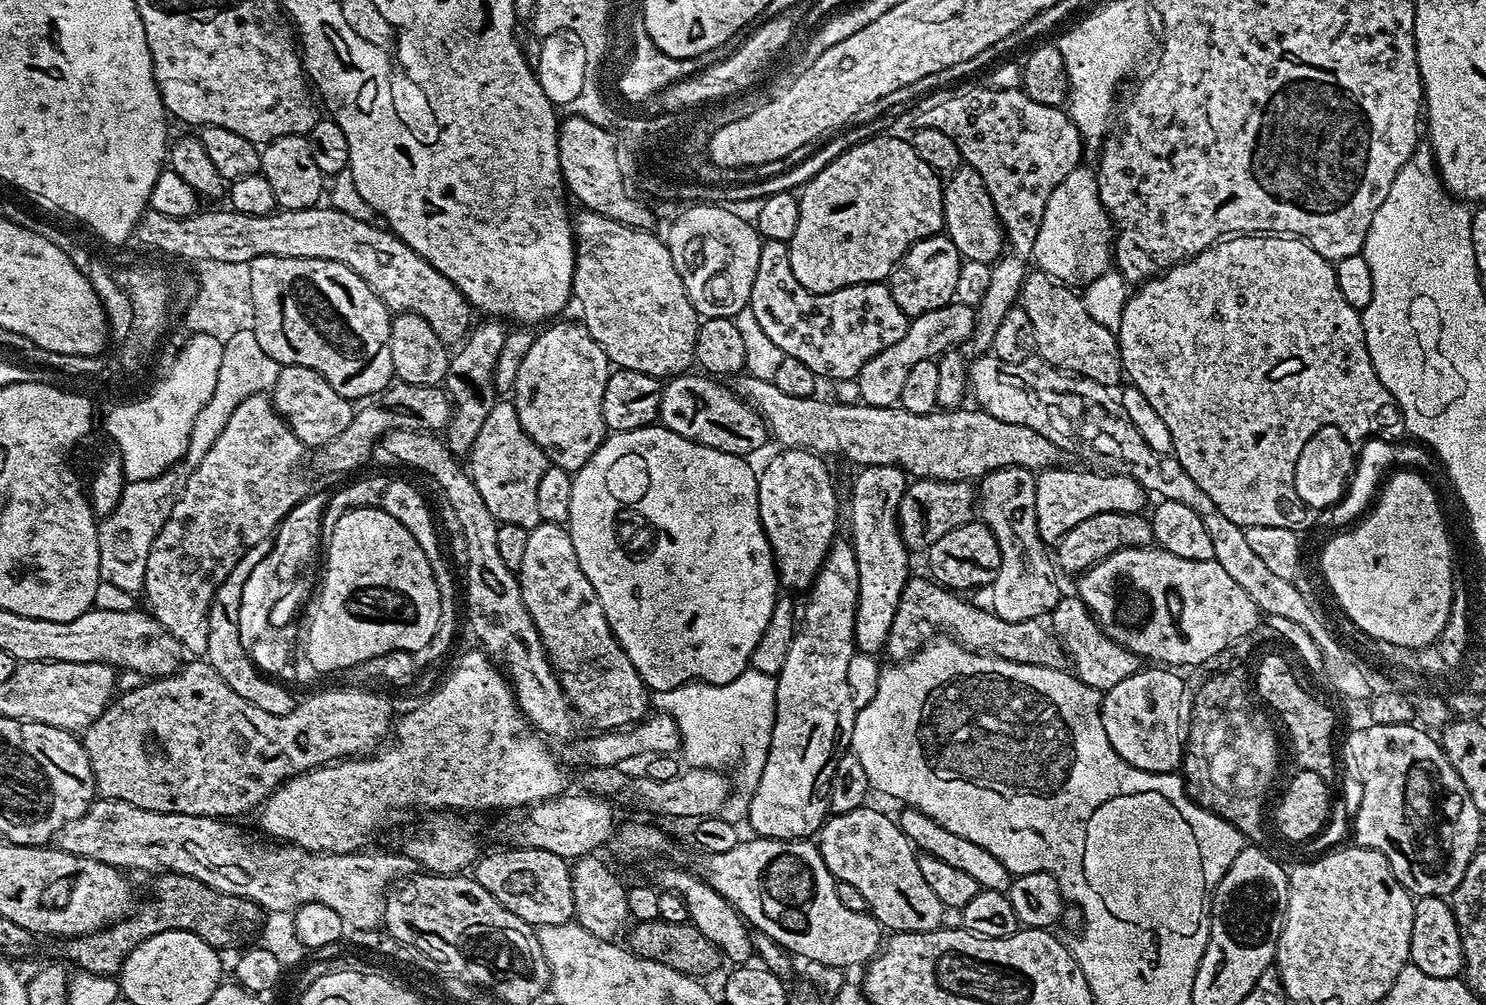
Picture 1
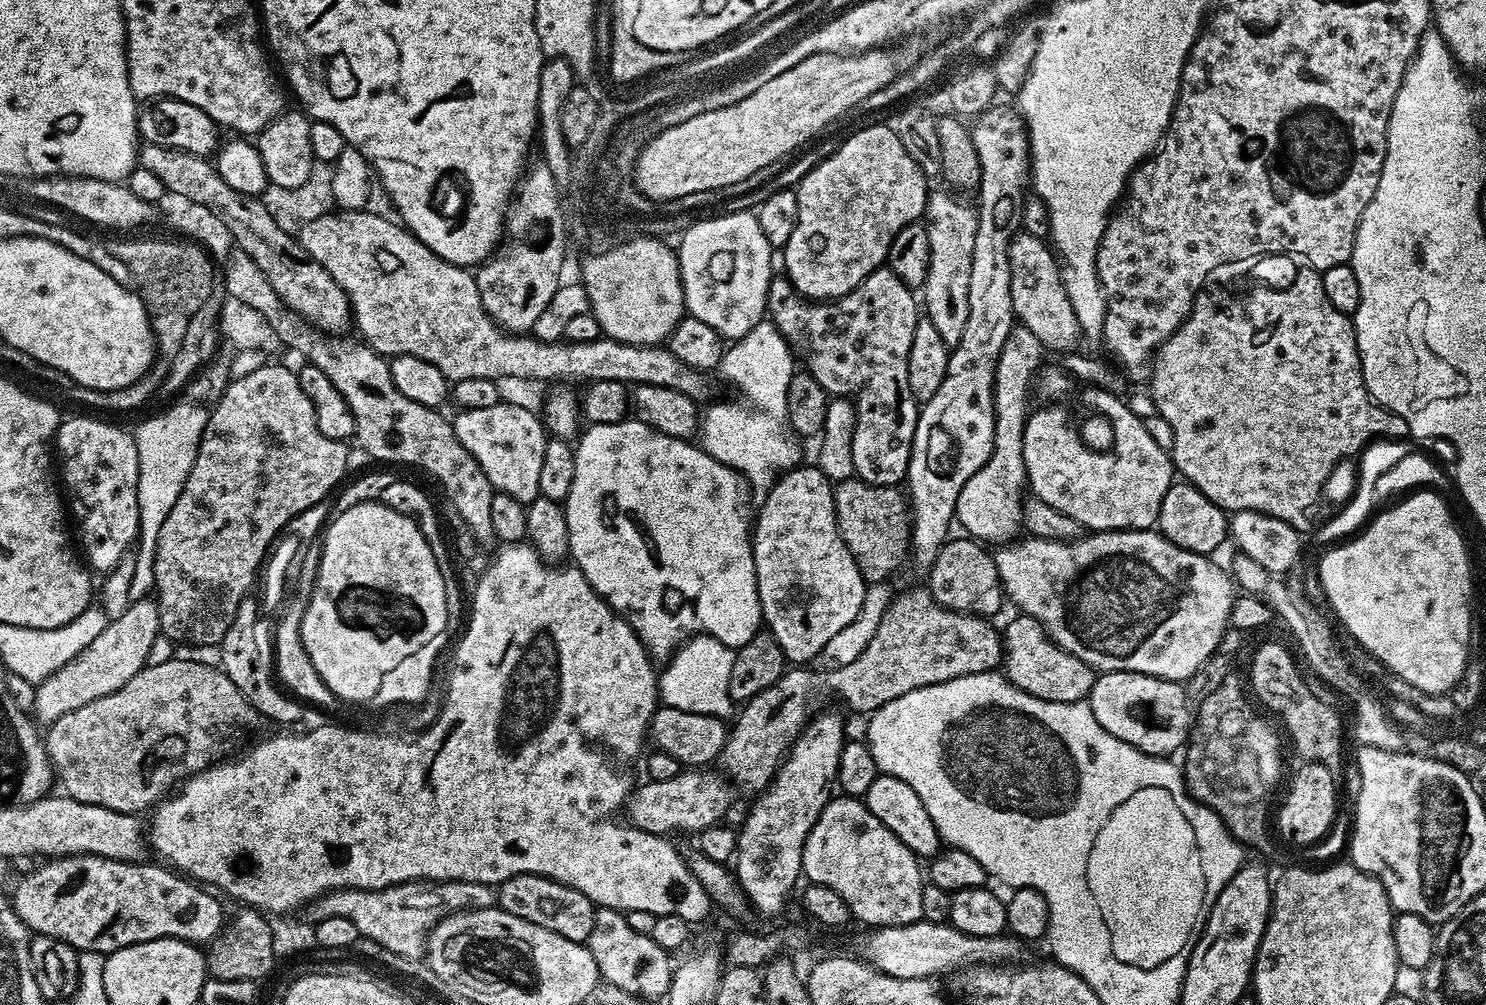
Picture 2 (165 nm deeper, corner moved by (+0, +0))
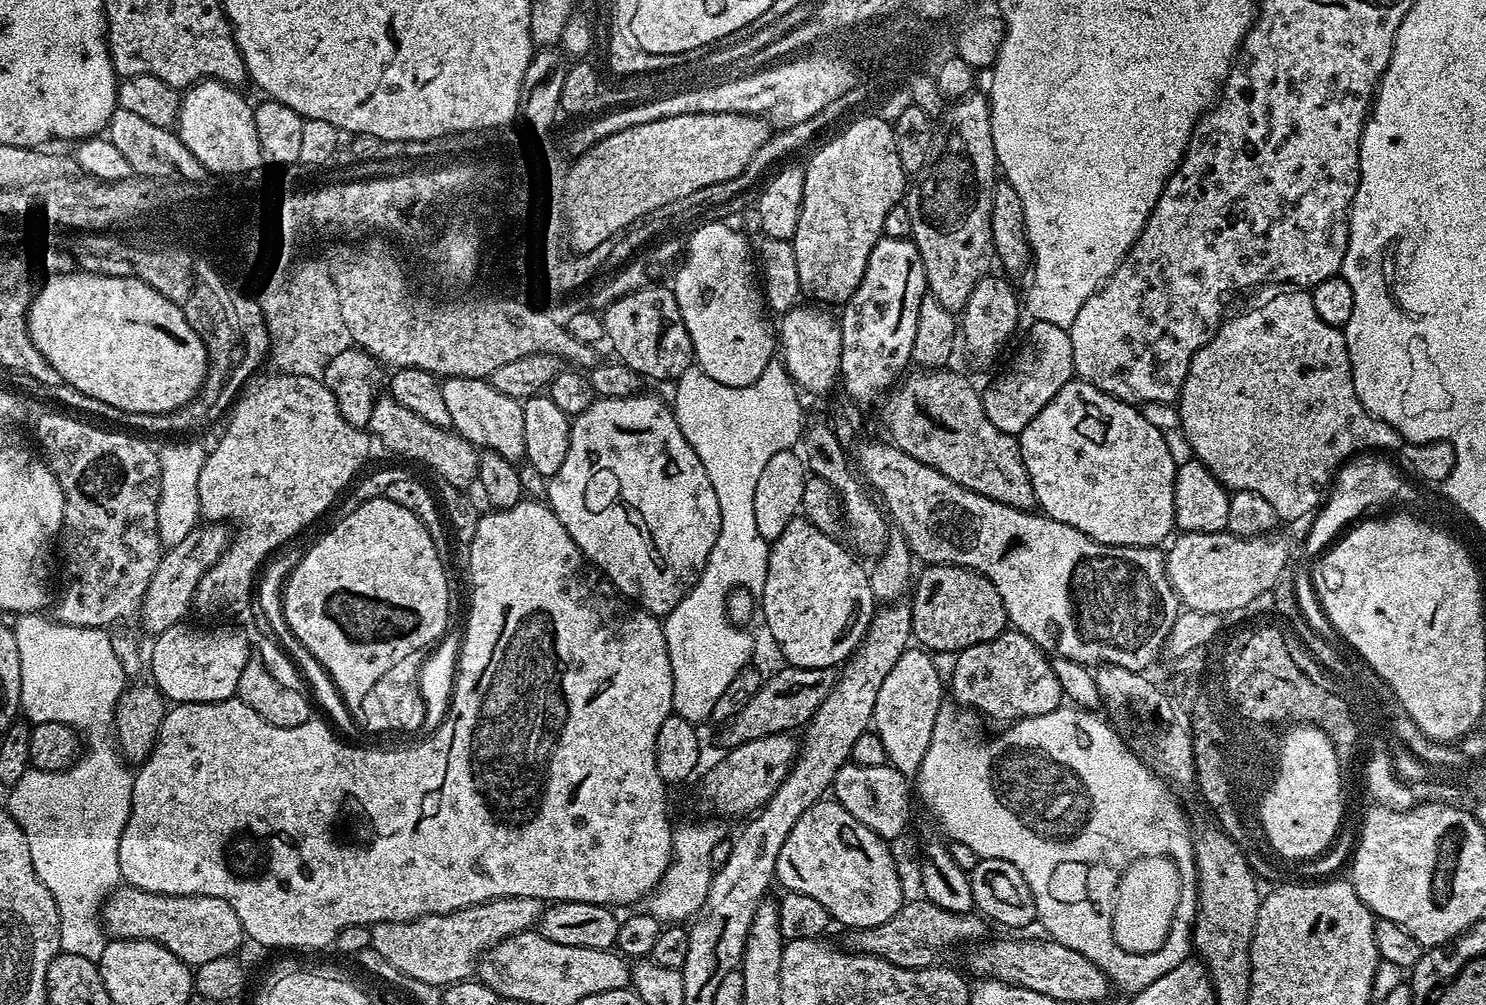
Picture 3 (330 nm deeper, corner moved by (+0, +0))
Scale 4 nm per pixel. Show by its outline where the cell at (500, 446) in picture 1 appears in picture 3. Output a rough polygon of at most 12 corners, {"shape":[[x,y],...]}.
{"shape":[[447,377],[452,428],[477,449],[524,460],[523,403],[487,379]]}

